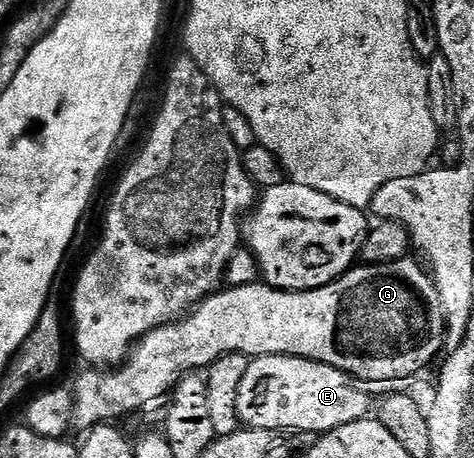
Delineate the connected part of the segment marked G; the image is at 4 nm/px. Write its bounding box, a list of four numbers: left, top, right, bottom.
[72,259,445,431]

